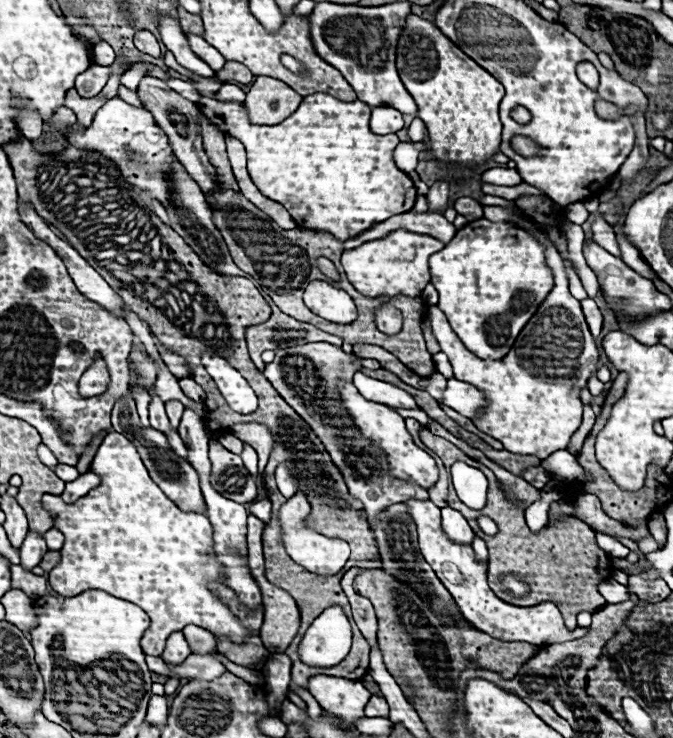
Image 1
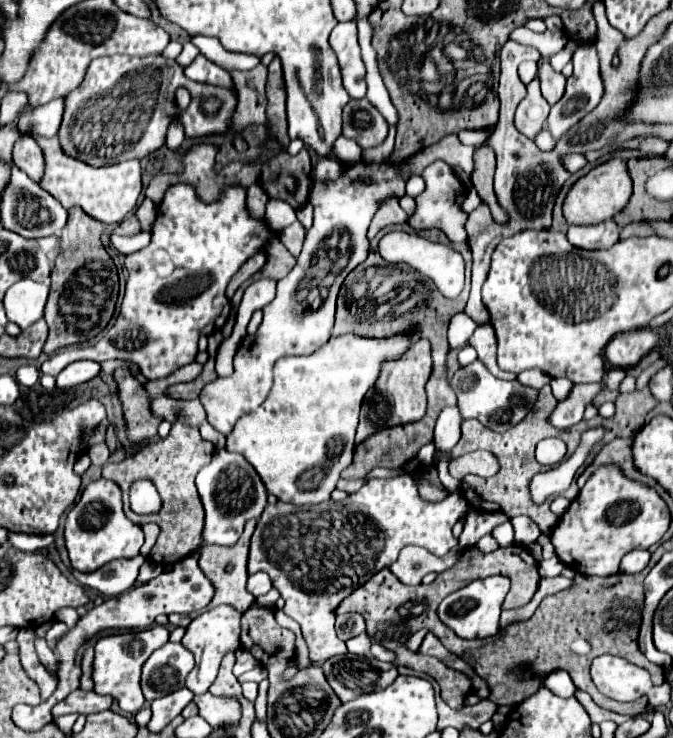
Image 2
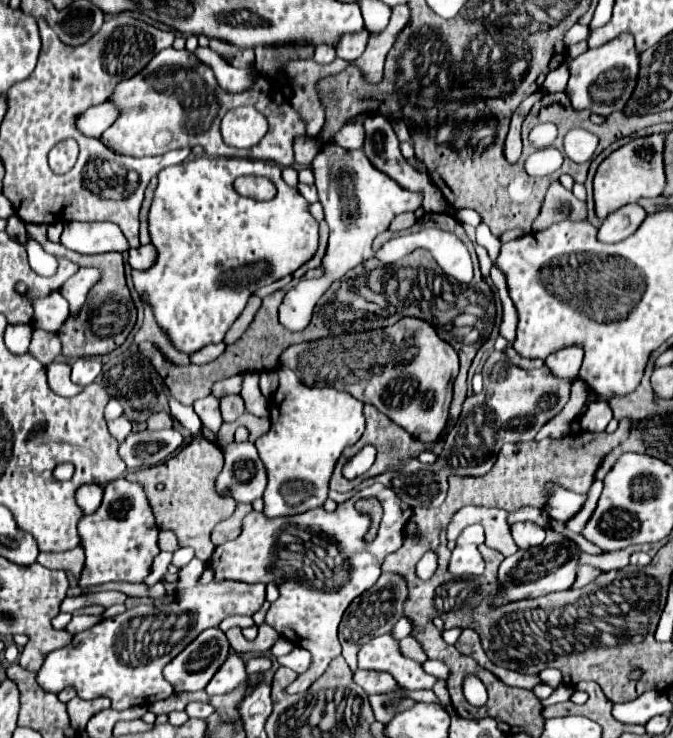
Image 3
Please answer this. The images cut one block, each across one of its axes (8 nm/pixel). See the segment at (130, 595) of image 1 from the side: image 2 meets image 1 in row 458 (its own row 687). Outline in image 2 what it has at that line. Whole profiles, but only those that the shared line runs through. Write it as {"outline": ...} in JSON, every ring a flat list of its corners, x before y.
{"outline":[[154,624,146,630,130,630,124,634,112,634,112,636,104,636,96,642,94,650,94,664,92,664,92,680,94,680,94,692,100,694,108,694,112,698,116,698,118,706,124,712,136,714,142,706,144,706,144,694,140,688,140,672,142,672,142,664,150,658,150,654,164,646,168,642,168,628]]}

